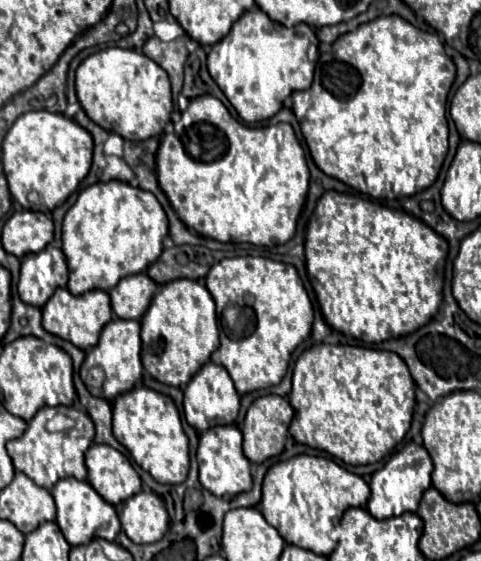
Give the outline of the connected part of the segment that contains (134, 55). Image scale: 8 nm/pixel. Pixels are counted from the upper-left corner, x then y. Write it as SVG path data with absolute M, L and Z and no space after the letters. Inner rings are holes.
M105 48L85 58L75 78L77 98L87 116L127 140L147 140L159 136L173 110L171 84L167 72L151 58L129 48Z

